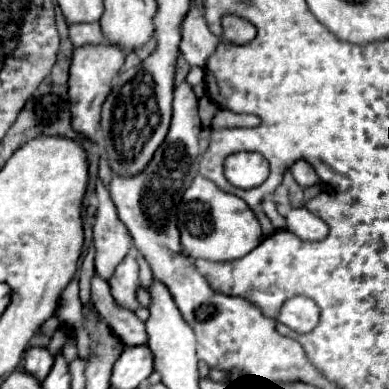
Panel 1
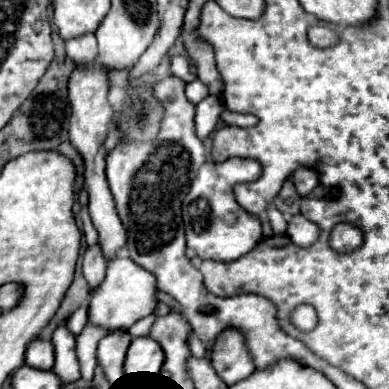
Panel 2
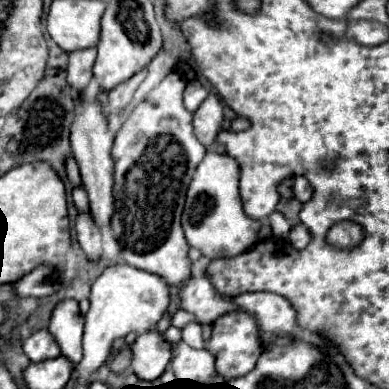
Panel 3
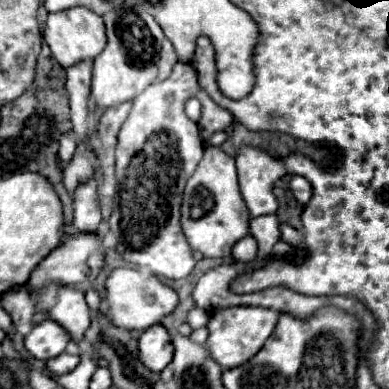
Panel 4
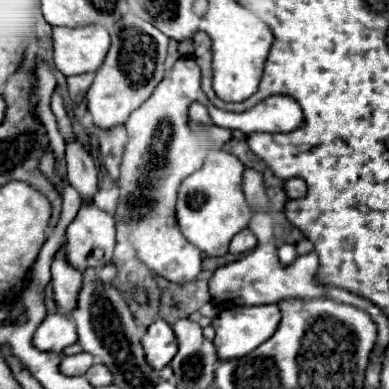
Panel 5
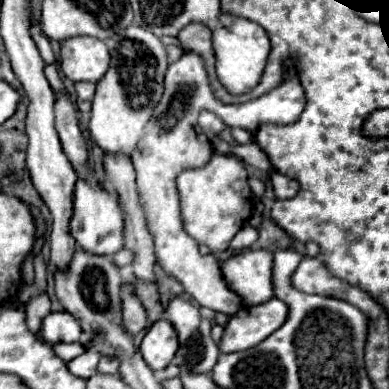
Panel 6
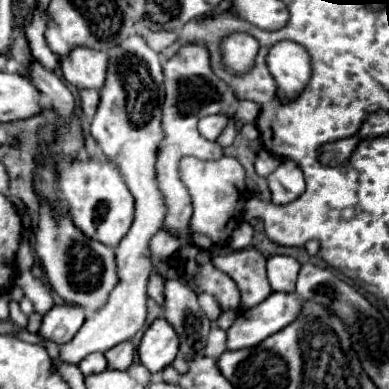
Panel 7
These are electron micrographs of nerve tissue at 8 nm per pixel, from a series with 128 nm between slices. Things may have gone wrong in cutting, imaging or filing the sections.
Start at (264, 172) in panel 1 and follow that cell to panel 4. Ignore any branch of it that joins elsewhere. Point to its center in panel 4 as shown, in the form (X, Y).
(214, 217)

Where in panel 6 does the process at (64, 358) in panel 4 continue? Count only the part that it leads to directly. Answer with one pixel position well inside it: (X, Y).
(86, 366)

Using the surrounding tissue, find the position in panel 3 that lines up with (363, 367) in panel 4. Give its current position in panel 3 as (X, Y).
(363, 367)

